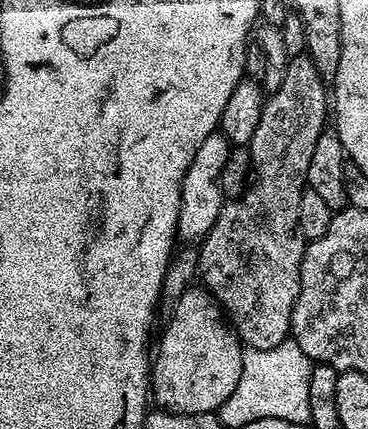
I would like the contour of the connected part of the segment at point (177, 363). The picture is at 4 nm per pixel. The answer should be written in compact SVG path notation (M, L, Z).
M192 287L181 295L181 299L170 310L171 318L163 329L163 338L159 341L159 350L154 350L149 378L149 393L156 406L169 413L213 413L226 403L229 395L237 387L243 370L244 346L235 330L231 328L219 302L202 287Z

